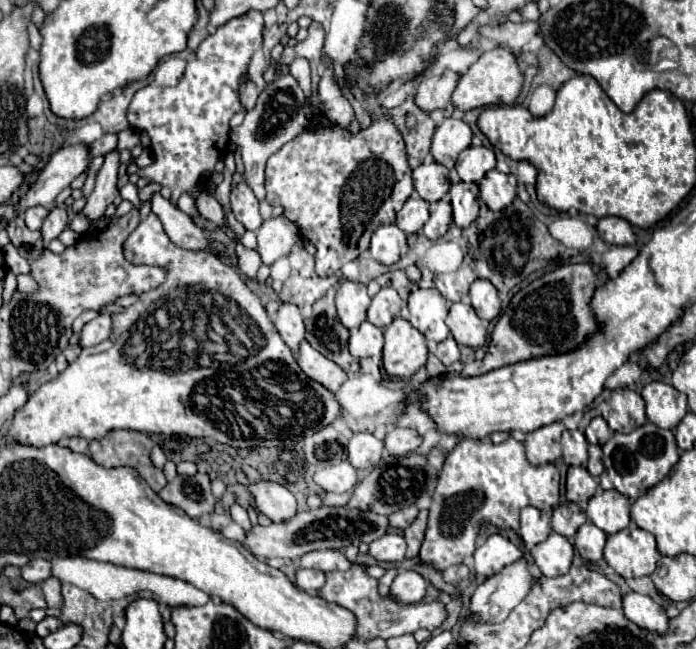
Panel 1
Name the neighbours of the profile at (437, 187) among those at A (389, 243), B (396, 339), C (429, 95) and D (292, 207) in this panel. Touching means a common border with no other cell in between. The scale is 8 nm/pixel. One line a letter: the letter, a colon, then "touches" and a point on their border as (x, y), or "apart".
A: apart
B: apart
C: apart
D: touches (412, 181)

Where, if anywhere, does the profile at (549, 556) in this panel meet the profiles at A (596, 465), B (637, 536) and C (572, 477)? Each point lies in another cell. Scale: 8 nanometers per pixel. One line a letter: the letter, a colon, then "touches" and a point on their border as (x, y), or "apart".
A: apart
B: apart
C: apart

